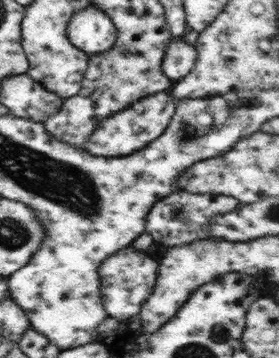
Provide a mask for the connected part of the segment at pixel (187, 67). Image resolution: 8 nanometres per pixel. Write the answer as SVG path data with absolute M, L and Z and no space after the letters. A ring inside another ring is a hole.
M179 38L169 43L161 63L163 73L172 81L185 77L195 65L198 53L196 48Z

